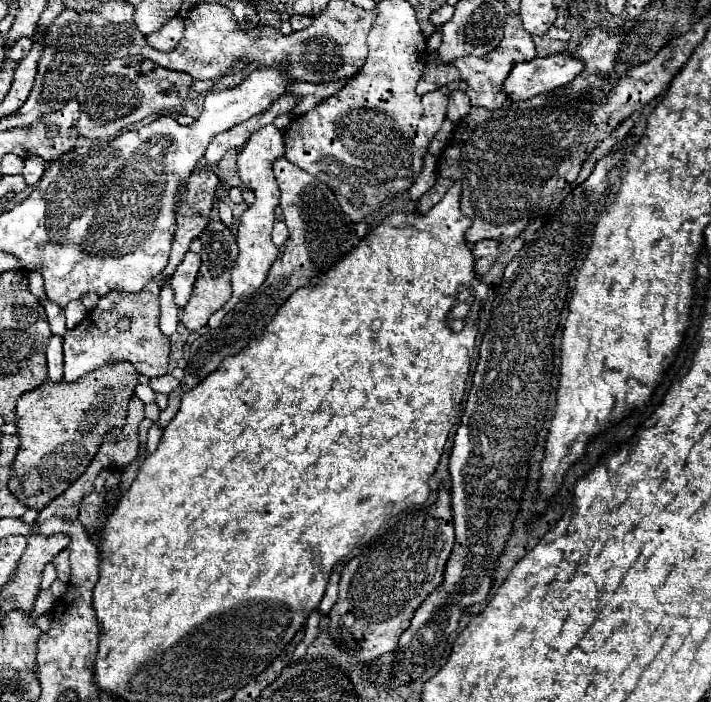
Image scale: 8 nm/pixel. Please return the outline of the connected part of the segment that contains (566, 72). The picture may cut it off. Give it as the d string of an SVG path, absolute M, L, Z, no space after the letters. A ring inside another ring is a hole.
M567 52L549 54L517 64L505 80L505 92L511 100L529 100L537 94L557 90L573 82L583 72L583 62Z

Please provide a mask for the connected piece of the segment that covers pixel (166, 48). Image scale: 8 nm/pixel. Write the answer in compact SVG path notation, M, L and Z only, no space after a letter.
M175 16L161 30L149 34L147 42L159 52L171 52L171 50L175 50L175 46L179 44L181 38L183 38L183 18Z

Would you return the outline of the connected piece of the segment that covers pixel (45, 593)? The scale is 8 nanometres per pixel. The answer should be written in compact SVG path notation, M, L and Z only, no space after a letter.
M39 590L37 598L35 598L35 606L33 606L33 612L31 612L33 620L35 620L37 616L45 614L49 608L53 608L53 604L55 604L55 596L53 596L53 592L51 592L51 590Z

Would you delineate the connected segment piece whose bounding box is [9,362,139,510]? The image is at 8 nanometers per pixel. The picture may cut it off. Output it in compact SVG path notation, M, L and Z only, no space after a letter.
M131 362L101 366L77 382L49 382L25 392L17 402L17 436L21 440L9 488L27 508L43 510L53 498L75 482L97 454L103 438L113 428L125 426L127 404L139 372Z

